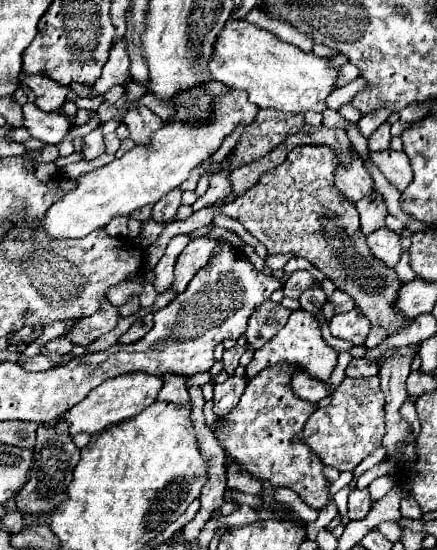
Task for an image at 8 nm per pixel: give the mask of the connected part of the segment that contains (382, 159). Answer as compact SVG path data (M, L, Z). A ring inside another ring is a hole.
M384 150L384 152L370 152L370 162L378 166L378 170L388 178L390 184L394 184L400 192L410 184L412 180L412 170L408 156L404 152L394 152L394 150Z

